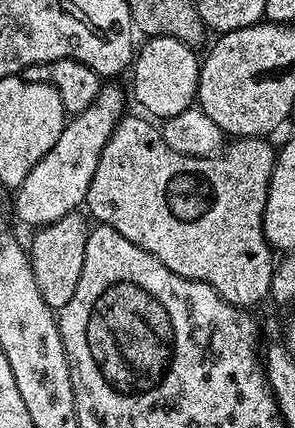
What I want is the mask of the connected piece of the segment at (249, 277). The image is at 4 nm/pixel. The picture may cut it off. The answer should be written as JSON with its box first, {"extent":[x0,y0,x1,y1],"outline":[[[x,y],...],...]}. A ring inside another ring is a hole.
{"extent":[86,114,277,309],"outline":[[[124,114],[105,149],[101,149],[101,161],[97,161],[93,181],[89,181],[86,214],[92,220],[95,218],[96,224],[111,227],[121,233],[125,241],[133,241],[133,245],[157,257],[165,269],[173,269],[173,273],[186,279],[208,283],[235,307],[255,309],[262,299],[270,296],[271,278],[277,266],[276,260],[271,260],[273,248],[263,232],[265,201],[275,168],[276,148],[271,148],[263,137],[239,137],[208,159],[189,157],[177,153],[177,149],[169,149],[162,130],[150,118],[139,115]]]}

